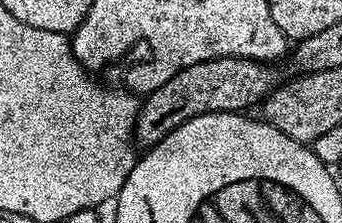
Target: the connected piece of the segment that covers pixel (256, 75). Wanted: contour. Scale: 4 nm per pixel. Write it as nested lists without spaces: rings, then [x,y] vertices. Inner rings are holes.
[[[212,58],[203,60],[199,64],[191,64],[191,68],[183,68],[179,72],[175,72],[175,76],[171,76],[167,80],[167,84],[155,88],[155,92],[148,94],[140,103],[137,111],[136,141],[138,143],[141,141],[142,147],[148,148],[154,142],[163,140],[163,136],[175,132],[175,128],[179,128],[179,124],[183,124],[195,116],[214,114],[215,112],[232,114],[252,111],[252,106],[253,109],[258,107],[276,86],[281,85],[283,75],[276,70],[277,68],[276,65],[268,62],[256,62],[246,58]]]

